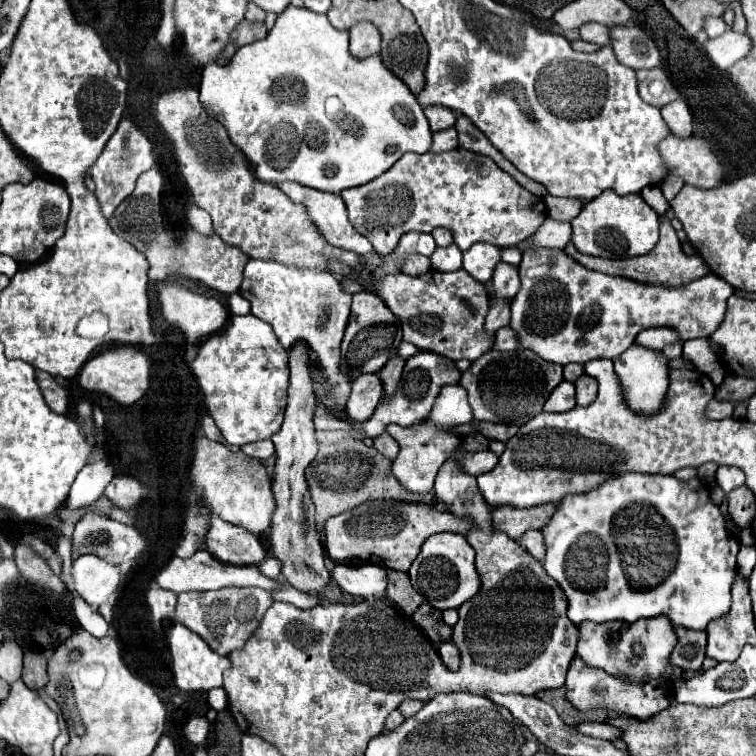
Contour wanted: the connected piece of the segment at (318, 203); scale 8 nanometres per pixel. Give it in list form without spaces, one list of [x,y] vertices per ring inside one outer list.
[[[281,181],[281,183],[277,183],[277,187],[279,187],[293,203],[305,205],[305,209],[309,211],[309,217],[311,217],[313,223],[317,225],[317,231],[325,237],[325,241],[329,241],[329,245],[339,247],[339,249],[345,249],[345,251],[355,251],[355,253],[371,253],[371,251],[373,251],[371,243],[369,243],[361,233],[357,233],[357,231],[353,229],[353,225],[349,223],[345,203],[343,203],[343,199],[341,199],[339,195],[327,193],[327,191],[319,191],[319,189],[311,189],[311,187],[293,183],[293,181]]]

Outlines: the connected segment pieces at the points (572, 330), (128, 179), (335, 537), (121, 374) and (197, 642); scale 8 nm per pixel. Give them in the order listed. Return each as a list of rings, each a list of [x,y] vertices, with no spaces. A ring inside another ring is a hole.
[[[531,247],[523,253],[519,275],[521,289],[511,303],[509,327],[517,333],[523,349],[531,349],[541,359],[559,365],[583,365],[601,357],[615,359],[649,327],[671,327],[681,341],[707,339],[721,325],[727,299],[735,291],[713,273],[685,285],[659,285],[657,289],[657,285],[591,271],[561,249],[541,247]]]
[[[125,113],[125,117],[121,119],[117,131],[111,135],[111,139],[107,141],[103,153],[99,155],[97,163],[91,165],[89,175],[95,181],[97,189],[95,189],[95,197],[101,205],[101,211],[105,217],[113,215],[113,209],[127,197],[133,193],[135,189],[135,181],[141,173],[149,171],[153,167],[153,145],[147,139],[147,135],[133,123],[131,115]]]
[[[367,501],[341,515],[325,521],[325,549],[333,561],[345,561],[351,557],[365,559],[369,563],[383,565],[385,569],[409,571],[411,563],[419,555],[427,537],[443,531],[465,535],[473,523],[465,517],[455,517],[449,511],[437,511],[435,507],[403,501]]]
[[[133,345],[107,349],[83,365],[79,373],[79,385],[85,391],[105,393],[121,405],[133,405],[149,389],[149,361],[139,349],[133,349]]]
[[[175,623],[175,631],[171,635],[171,655],[173,655],[173,675],[175,685],[181,691],[205,691],[222,687],[223,671],[229,669],[229,659],[217,655],[197,633],[187,629],[181,623]]]

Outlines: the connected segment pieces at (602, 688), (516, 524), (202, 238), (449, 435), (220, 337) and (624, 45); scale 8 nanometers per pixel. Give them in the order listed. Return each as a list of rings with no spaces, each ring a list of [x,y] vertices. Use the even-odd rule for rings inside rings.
[[[575,657],[571,661],[565,685],[567,685],[567,699],[581,711],[587,711],[593,707],[605,707],[611,711],[625,713],[629,717],[649,719],[655,713],[669,707],[669,703],[671,703],[671,693],[669,693],[667,681],[649,681],[645,685],[631,685],[629,681],[621,681],[601,669],[589,669],[579,657]]]
[[[537,505],[533,509],[513,509],[513,507],[497,507],[491,509],[495,531],[503,531],[513,539],[519,539],[521,533],[529,529],[541,529],[547,525],[549,517],[555,513],[557,505]]]
[[[189,225],[185,227],[185,239],[179,241],[177,237],[157,237],[149,249],[145,249],[145,257],[149,261],[149,279],[163,281],[171,275],[187,277],[193,281],[201,281],[203,285],[219,291],[219,293],[235,293],[243,281],[243,269],[249,261],[249,255],[241,253],[241,249],[225,243],[217,233],[213,235],[197,235],[197,231]],[[205,249],[213,249],[213,253],[205,253]]]
[[[445,385],[441,389],[441,393],[435,399],[435,405],[429,413],[429,417],[417,425],[411,427],[399,427],[399,425],[389,425],[387,433],[395,437],[395,441],[399,443],[399,453],[393,459],[391,471],[397,477],[397,481],[413,493],[431,493],[433,491],[433,481],[435,475],[439,471],[439,467],[449,461],[451,457],[457,461],[457,465],[473,475],[479,477],[483,473],[489,473],[497,463],[499,463],[499,455],[493,453],[491,449],[483,449],[483,451],[467,451],[463,449],[463,441],[461,437],[453,431],[455,427],[473,421],[473,411],[467,403],[467,393],[461,385]]]
[[[249,315],[229,317],[221,331],[213,333],[191,363],[191,369],[203,389],[209,415],[215,419],[229,445],[245,445],[271,439],[287,407],[289,355],[273,333],[271,325]]]
[[[613,25],[609,29],[611,47],[617,59],[631,69],[651,69],[659,65],[659,49],[655,41],[637,25]]]

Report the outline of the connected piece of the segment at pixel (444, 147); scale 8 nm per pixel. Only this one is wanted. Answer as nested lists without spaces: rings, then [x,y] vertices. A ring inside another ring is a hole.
[[[451,127],[451,129],[445,129],[445,131],[433,133],[431,153],[445,153],[445,151],[455,149],[457,145],[459,145],[459,143],[457,143],[457,131]]]

